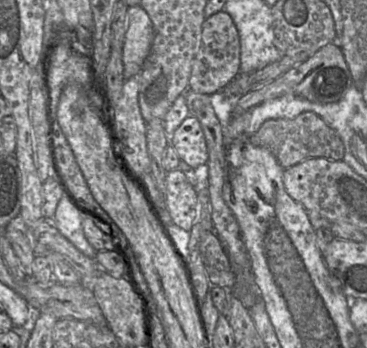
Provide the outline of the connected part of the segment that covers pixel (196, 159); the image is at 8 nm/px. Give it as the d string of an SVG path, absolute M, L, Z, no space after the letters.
M187 116L169 139L181 161L193 169L206 164L208 160L207 145L201 125L197 118Z

